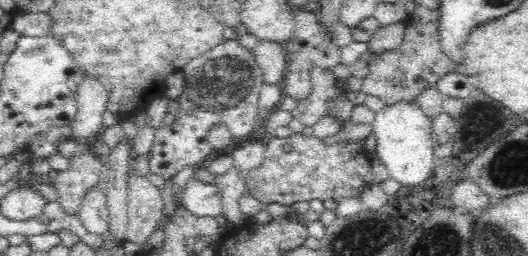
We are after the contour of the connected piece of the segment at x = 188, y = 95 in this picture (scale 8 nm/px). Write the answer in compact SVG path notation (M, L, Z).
M236 39L225 40L212 51L188 62L182 68L184 84L176 98L175 120L154 132L153 147L147 156L151 174L170 180L186 169L194 173L202 169L212 152L212 147L206 143L212 126L223 124L232 135L241 136L243 140L254 134L260 123L257 98L263 86L257 68L251 52L242 48Z

